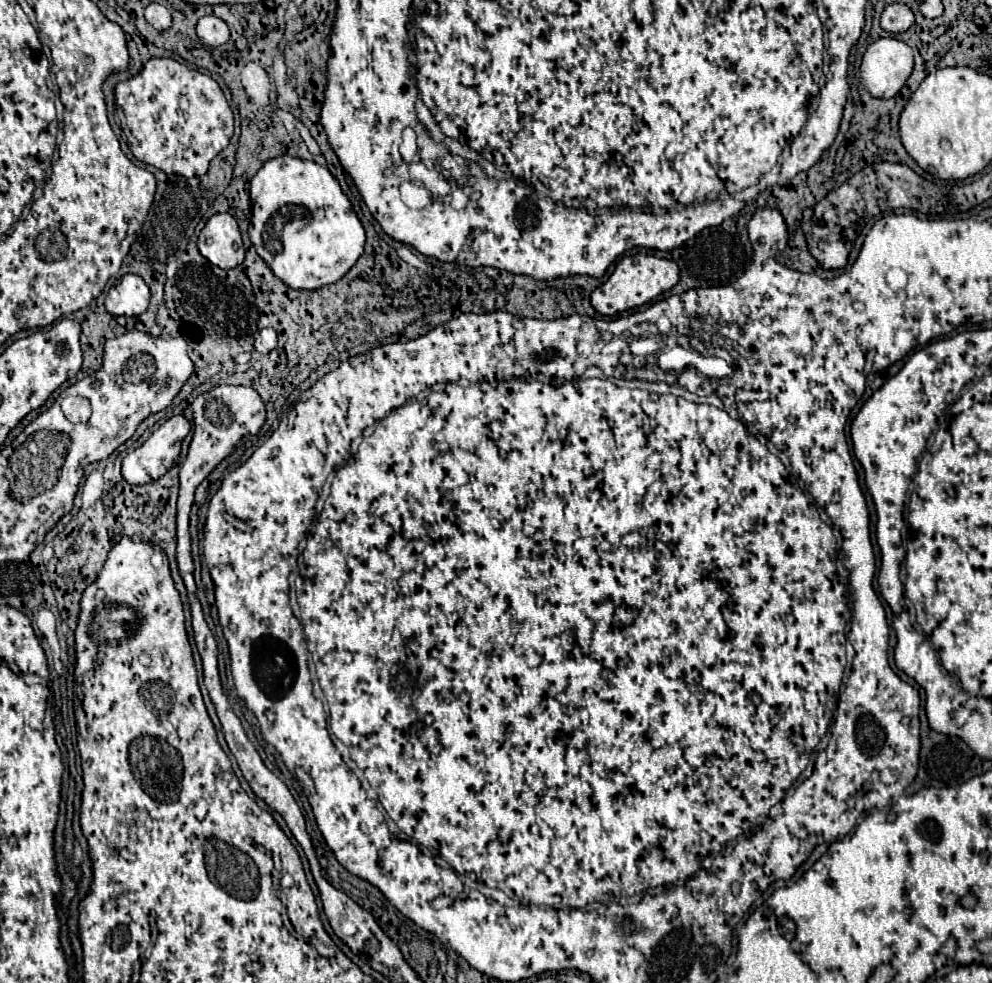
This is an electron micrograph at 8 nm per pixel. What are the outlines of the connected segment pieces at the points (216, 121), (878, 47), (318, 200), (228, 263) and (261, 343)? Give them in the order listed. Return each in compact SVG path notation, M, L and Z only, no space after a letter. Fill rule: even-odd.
M151 58L141 74L127 82L119 82L115 88L115 104L125 114L127 127L122 127L122 130L133 156L163 170L165 174L185 178L207 174L209 162L229 144L233 136L233 112L219 84L211 76L191 70L173 58Z
M879 38L863 54L861 82L875 98L893 98L913 70L911 48L897 38Z
M277 156L267 160L251 178L249 238L273 274L295 290L317 290L337 282L363 254L365 230L341 192L339 182L325 166L313 160ZM273 216L283 220L281 246L267 244Z
M215 214L199 234L201 254L215 266L229 270L243 262L245 250L241 232L231 214Z
M263 328L263 330L259 332L257 340L255 340L255 348L257 348L259 352L267 354L267 352L271 352L275 346L277 346L277 334L275 334L275 330L273 330L273 328Z

